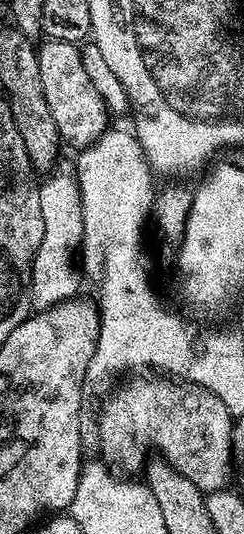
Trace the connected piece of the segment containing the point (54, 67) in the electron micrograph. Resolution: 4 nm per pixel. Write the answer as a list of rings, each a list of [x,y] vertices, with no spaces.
[[[54,38],[44,42],[43,46],[37,47],[40,85],[44,88],[44,100],[48,100],[48,108],[52,111],[52,120],[56,120],[59,139],[65,145],[67,142],[70,146],[87,148],[105,134],[111,125],[106,102],[101,92],[94,87],[86,71],[86,62],[75,43]]]

